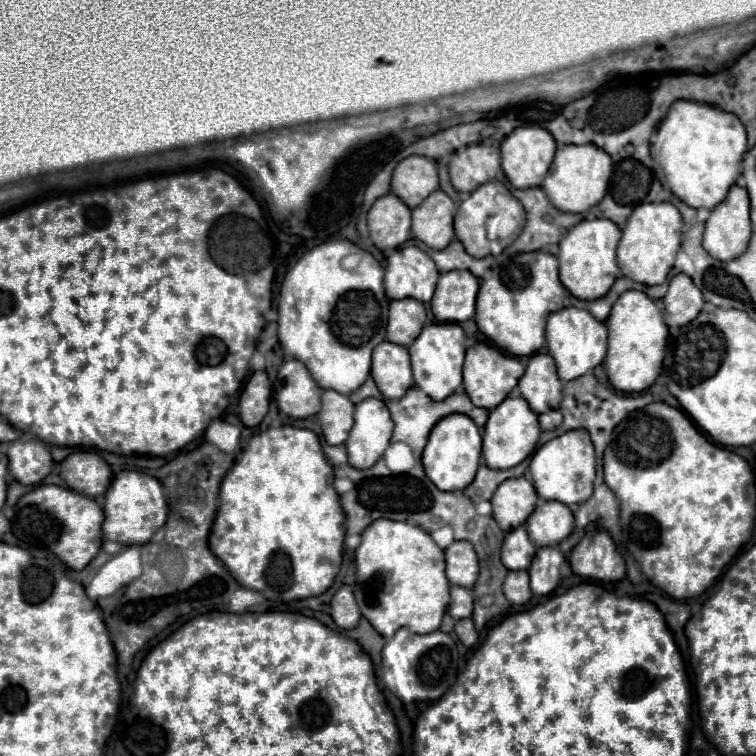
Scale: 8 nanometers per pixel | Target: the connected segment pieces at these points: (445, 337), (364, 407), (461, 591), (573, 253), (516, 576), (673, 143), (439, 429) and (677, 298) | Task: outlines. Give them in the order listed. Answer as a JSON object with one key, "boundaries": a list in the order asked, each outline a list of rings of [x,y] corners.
{"boundaries":[[[[431,323],[423,327],[421,335],[409,347],[415,385],[423,389],[423,393],[427,393],[433,401],[443,401],[443,397],[449,397],[463,385],[461,367],[467,349],[465,343],[465,333],[457,323]]],[[[365,399],[355,407],[355,423],[345,441],[349,463],[355,469],[373,467],[393,435],[393,421],[389,409],[379,399]]],[[[451,587],[451,603],[449,603],[449,615],[459,621],[467,619],[473,613],[473,591],[465,587]]],[[[583,219],[571,227],[559,243],[559,279],[577,299],[599,299],[603,297],[617,279],[617,243],[621,229],[607,219]]],[[[509,571],[503,583],[503,593],[513,605],[525,605],[533,595],[529,589],[527,571]]],[[[679,99],[669,107],[651,144],[652,170],[663,187],[689,207],[713,209],[723,201],[729,187],[735,185],[745,149],[745,127],[737,115],[707,103]]],[[[461,413],[443,417],[433,427],[427,447],[423,451],[425,473],[441,491],[465,489],[475,479],[479,459],[481,459],[481,433],[477,425],[467,415],[461,415]]],[[[679,273],[671,279],[669,291],[663,297],[665,303],[665,323],[669,327],[683,327],[691,323],[703,309],[705,301],[691,277]]]]}

